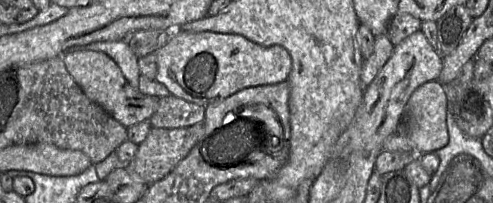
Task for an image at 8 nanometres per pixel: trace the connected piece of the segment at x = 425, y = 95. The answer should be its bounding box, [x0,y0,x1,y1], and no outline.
[399,81,449,155]

